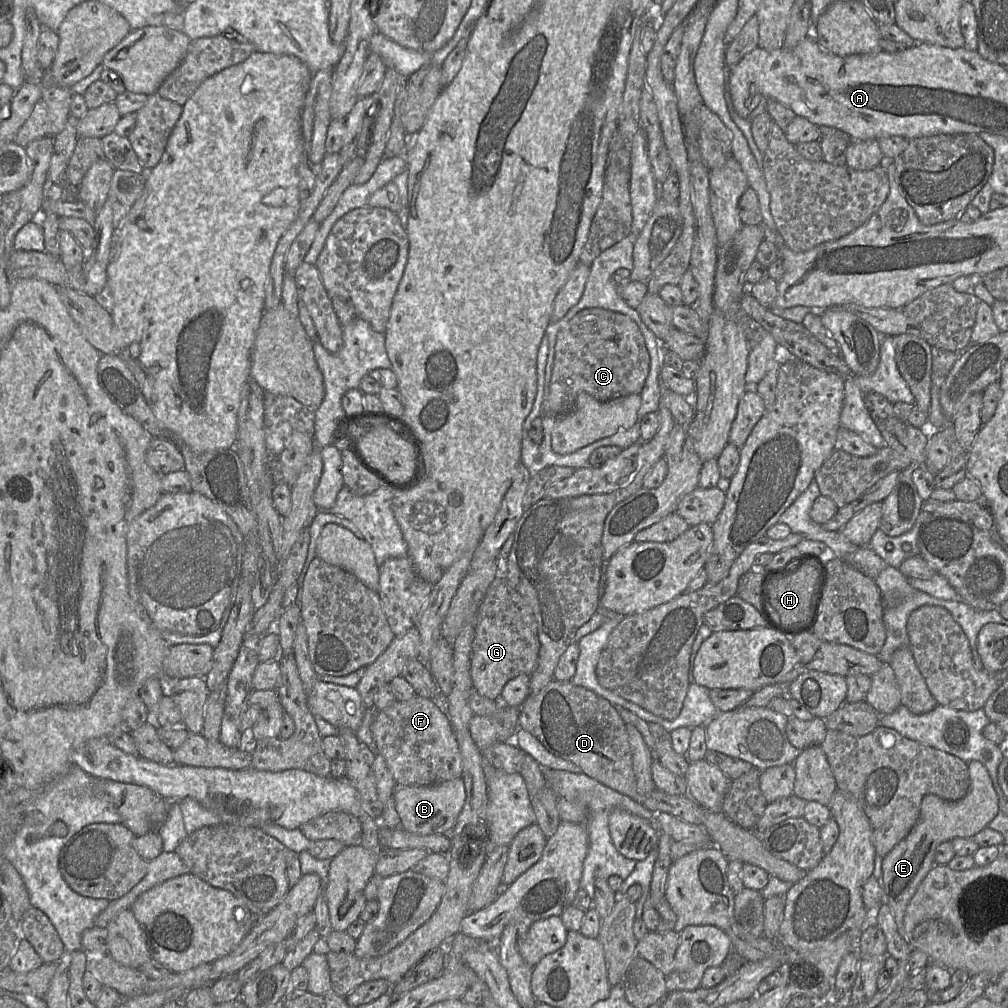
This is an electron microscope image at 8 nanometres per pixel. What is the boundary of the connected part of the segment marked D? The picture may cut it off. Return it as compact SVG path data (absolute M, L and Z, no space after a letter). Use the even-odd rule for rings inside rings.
M552 679L540 691L528 695L519 708L518 725L519 728L523 728L535 736L555 756L576 764L586 775L615 789L621 794L629 796L646 809L654 813L669 813L690 824L702 825L704 823L706 810L689 795L670 795L656 788L649 794L641 794L638 791L626 723L614 705L592 690L578 686L572 683L571 680L560 681Z

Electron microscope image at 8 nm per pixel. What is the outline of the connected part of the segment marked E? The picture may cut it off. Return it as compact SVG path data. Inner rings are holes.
M977 760L969 761L967 764L970 785L966 795L957 801L948 801L935 794L924 795L917 823L909 834L883 857L883 903L891 909L898 930L905 938L904 916L907 906L921 882L935 866L935 850L938 845L956 837L973 837L988 827L988 823L999 811L998 796L987 768Z

